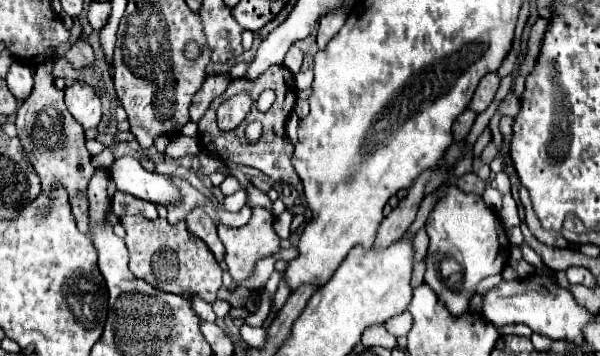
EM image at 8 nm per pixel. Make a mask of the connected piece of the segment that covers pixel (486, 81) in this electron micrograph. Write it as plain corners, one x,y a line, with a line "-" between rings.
486,74
486,76
480,80
480,86
476,88
476,94
474,94
472,102
468,104
468,108
472,108
476,114
484,112
484,110
490,106
492,98
494,98
494,94
496,94
496,90
498,90
498,86
500,86
498,76
496,76
496,74

